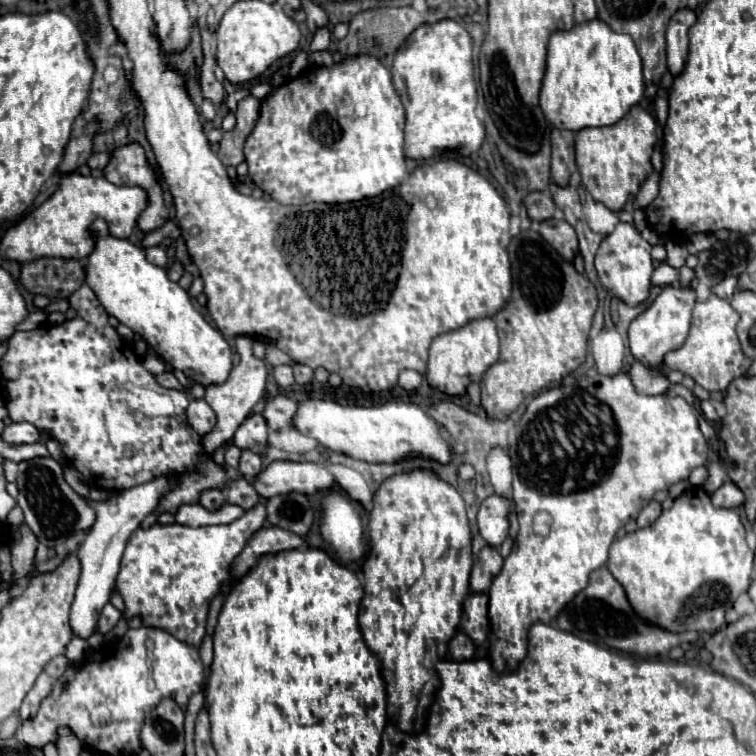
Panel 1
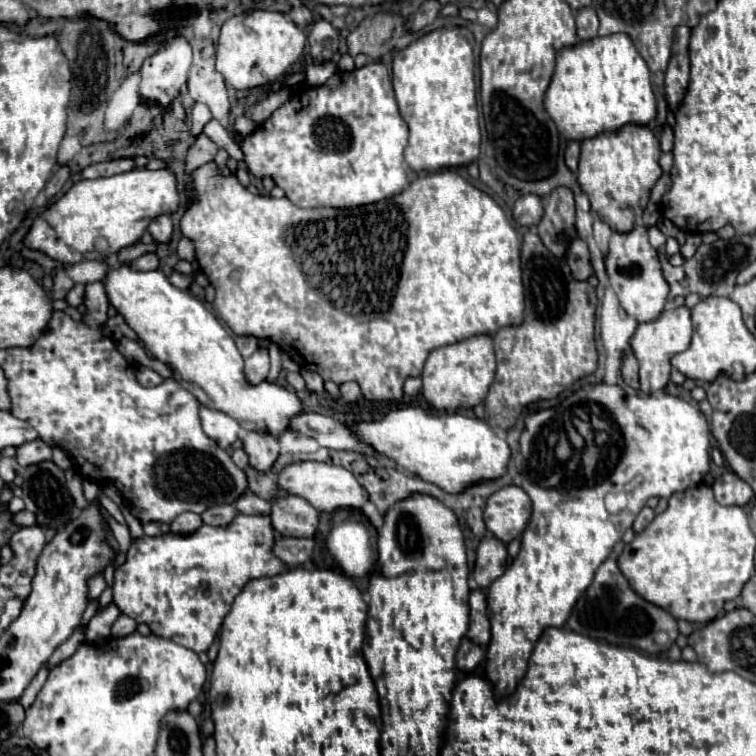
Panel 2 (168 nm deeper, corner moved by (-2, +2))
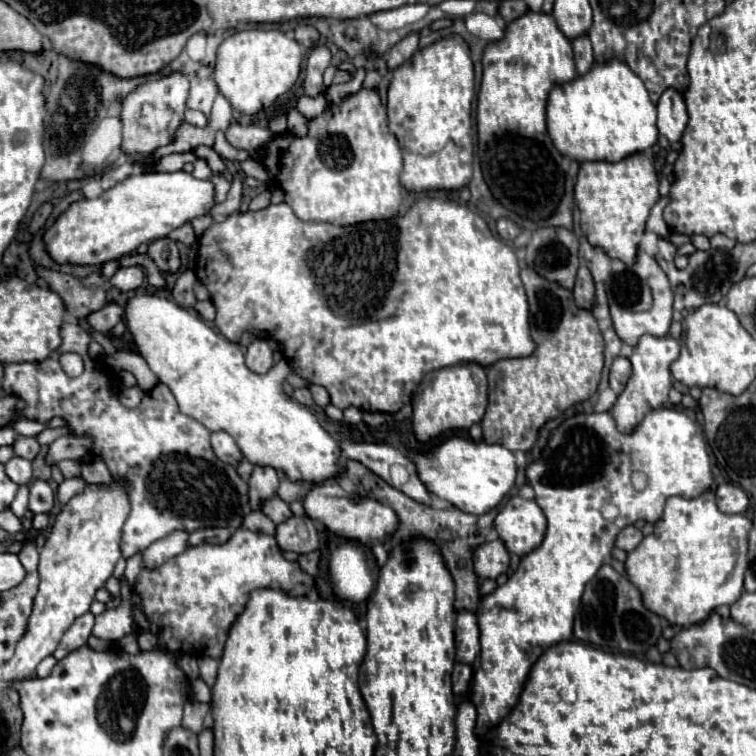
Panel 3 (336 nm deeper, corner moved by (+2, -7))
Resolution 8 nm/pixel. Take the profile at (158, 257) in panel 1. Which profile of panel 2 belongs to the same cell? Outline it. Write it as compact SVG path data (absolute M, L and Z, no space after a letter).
M143 254L139 258L135 258L131 264L129 264L133 270L139 270L139 272L147 272L147 270L157 270L159 266L159 260L155 254Z

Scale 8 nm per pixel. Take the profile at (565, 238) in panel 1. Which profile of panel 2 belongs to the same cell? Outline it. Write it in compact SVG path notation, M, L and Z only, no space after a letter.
M575 238L571 242L571 248L569 248L569 254L565 260L567 260L575 280L589 280L593 276L593 268L589 262L589 248L581 238Z

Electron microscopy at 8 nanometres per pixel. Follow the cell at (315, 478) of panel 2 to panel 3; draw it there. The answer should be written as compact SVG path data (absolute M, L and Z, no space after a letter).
M335 479L313 485L303 499L303 507L305 507L305 513L309 519L319 521L321 525L325 525L329 531L333 531L339 537L359 541L363 545L373 545L375 541L385 541L385 537L391 535L397 527L395 511L391 507L385 507L365 495L361 497L359 493L347 493Z

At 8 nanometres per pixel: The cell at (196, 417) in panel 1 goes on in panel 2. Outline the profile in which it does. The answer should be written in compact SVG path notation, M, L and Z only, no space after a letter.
M201 406L199 414L201 414L201 424L203 424L205 434L211 440L215 440L223 450L227 450L237 440L239 424L231 416L219 410L209 410L205 406Z

